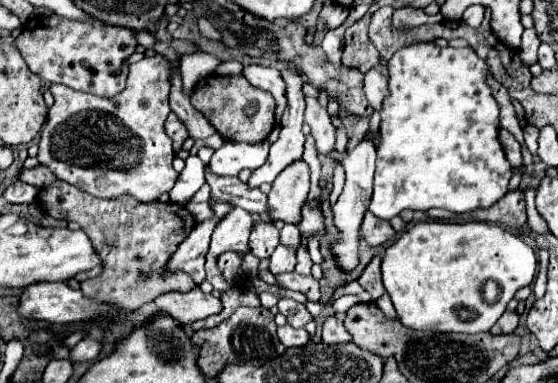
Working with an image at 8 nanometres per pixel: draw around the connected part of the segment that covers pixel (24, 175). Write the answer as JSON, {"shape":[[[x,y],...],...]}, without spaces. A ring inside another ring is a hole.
{"shape":[[[37,165],[37,167],[33,167],[33,169],[25,169],[25,167],[23,167],[17,177],[19,177],[19,181],[31,183],[31,185],[35,185],[35,187],[39,187],[39,189],[55,181],[55,175],[53,175],[51,171],[47,171],[43,165]]]}

